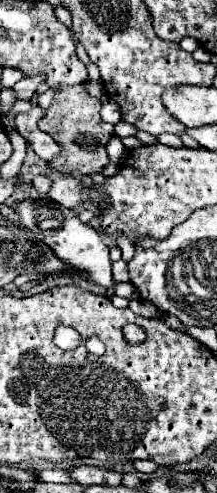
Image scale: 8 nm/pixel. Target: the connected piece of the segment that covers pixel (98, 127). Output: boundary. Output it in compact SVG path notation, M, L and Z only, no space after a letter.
M83 84L77 86L61 86L53 94L51 108L47 114L39 120L39 130L47 132L59 146L61 152L47 160L47 166L51 170L57 170L61 174L71 174L71 176L87 176L91 172L101 172L107 164L107 142L113 138L113 124L107 124L99 116L101 102L85 92Z

